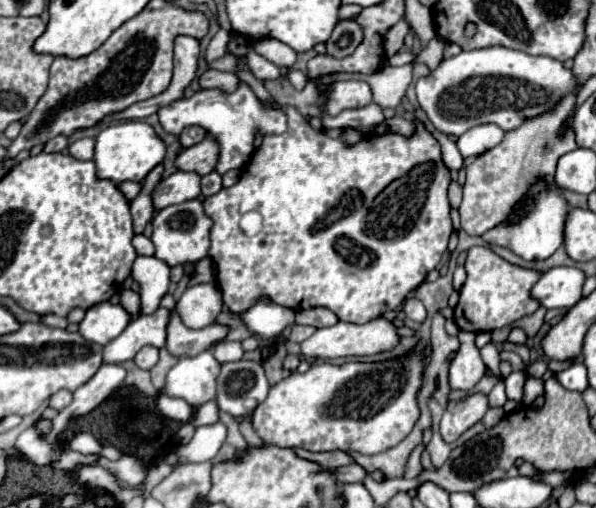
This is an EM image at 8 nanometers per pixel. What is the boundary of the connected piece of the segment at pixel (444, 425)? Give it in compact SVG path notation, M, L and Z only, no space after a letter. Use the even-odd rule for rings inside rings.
M473 393L459 401L449 401L441 419L441 437L447 443L455 441L463 431L467 431L477 421L481 421L487 409L489 409L489 401L487 395L483 393Z

